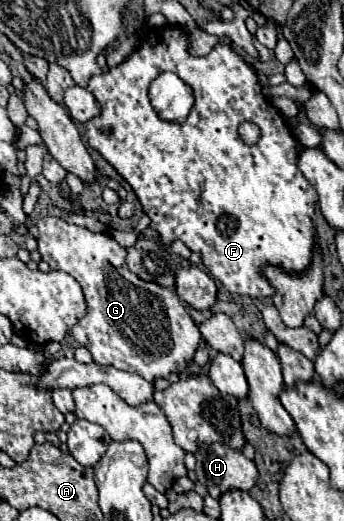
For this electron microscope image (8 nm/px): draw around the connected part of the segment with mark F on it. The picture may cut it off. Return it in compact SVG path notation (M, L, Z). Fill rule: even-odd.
M162 26L148 30L140 48L120 66L92 76L88 90L100 102L102 112L92 122L86 122L84 136L134 188L144 212L152 220L150 226L160 234L166 246L178 238L192 252L200 252L204 266L232 294L272 296L274 288L260 274L262 264L276 264L284 272L306 270L316 244L312 214L318 204L318 194L296 166L300 142L294 138L292 128L270 100L266 100L254 68L248 66L230 42L216 44L208 56L192 56L186 28ZM162 72L176 72L194 92L196 102L182 124L162 120L150 104L150 84ZM244 120L256 122L262 130L256 146L246 146L238 136L238 126Z

